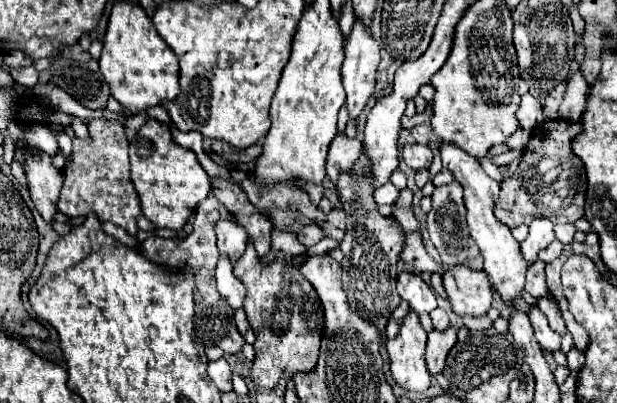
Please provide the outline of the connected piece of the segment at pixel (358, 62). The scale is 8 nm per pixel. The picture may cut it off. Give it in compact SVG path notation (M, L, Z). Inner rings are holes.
M356 20L346 38L346 58L342 64L342 84L350 118L358 118L368 98L374 94L378 64L380 44L374 40L370 28Z

